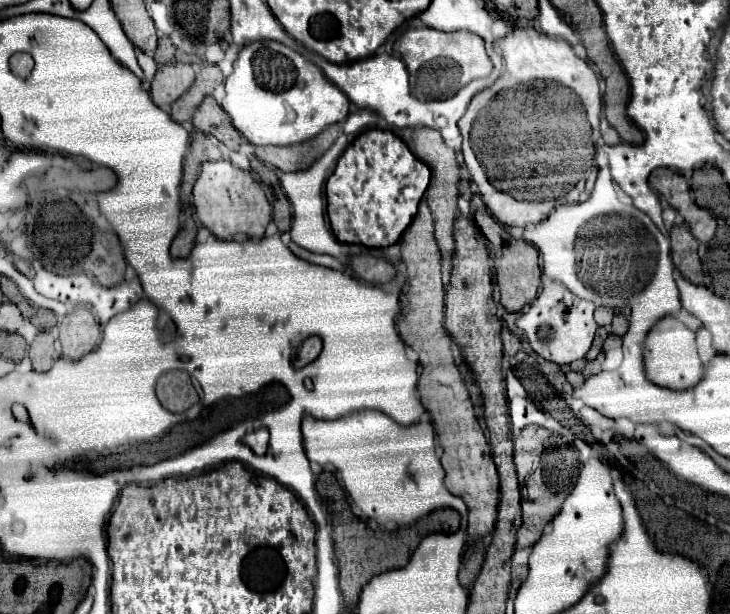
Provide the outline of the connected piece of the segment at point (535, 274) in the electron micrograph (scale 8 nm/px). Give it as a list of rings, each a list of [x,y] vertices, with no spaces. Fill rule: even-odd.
[[[474,195],[472,201],[470,201],[470,209],[472,209],[472,215],[474,215],[474,221],[476,225],[480,227],[482,235],[486,237],[488,241],[488,251],[490,251],[490,257],[494,261],[494,267],[496,267],[496,277],[498,277],[498,287],[500,287],[500,303],[506,311],[510,313],[518,313],[522,311],[528,303],[532,303],[538,295],[538,287],[540,287],[540,265],[538,265],[538,251],[534,245],[526,243],[526,241],[520,241],[520,239],[514,239],[510,237],[500,223],[496,223],[496,219],[486,211],[486,205],[482,201],[480,195]]]

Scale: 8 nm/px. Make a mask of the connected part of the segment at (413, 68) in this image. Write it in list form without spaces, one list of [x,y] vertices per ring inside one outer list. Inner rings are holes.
[[[430,27],[408,29],[396,43],[394,51],[402,55],[410,77],[410,91],[420,101],[448,99],[456,95],[466,83],[486,77],[492,71],[492,61],[486,55],[484,41],[470,31],[444,33]]]

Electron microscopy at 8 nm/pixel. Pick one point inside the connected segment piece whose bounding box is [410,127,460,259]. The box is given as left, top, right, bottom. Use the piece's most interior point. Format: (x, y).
(442, 193)

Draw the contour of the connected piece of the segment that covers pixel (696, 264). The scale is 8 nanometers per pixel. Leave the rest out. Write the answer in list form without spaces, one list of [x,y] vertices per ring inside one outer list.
[[[680,225],[670,229],[670,239],[672,239],[672,259],[676,269],[682,273],[684,279],[688,279],[694,285],[702,285],[702,265],[698,259],[698,241],[692,237],[690,229]]]

